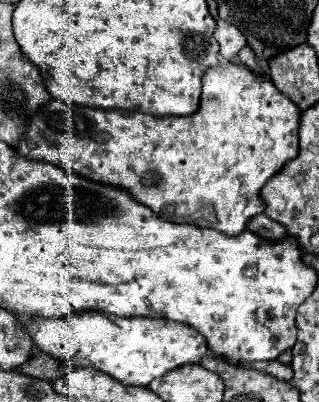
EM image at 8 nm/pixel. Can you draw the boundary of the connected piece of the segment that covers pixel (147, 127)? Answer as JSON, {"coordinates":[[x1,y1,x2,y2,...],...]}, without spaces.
{"coordinates":[[220,63,202,77,202,99,196,113,186,117,152,117,140,111,92,109,52,99,32,117,30,129,16,147,20,155,66,167,74,175,104,181,132,191,134,199,152,207,162,219,192,223,238,235,250,217,264,211,260,189,288,161,298,157,298,127,302,109,276,91,270,75,258,75,242,63]]}

